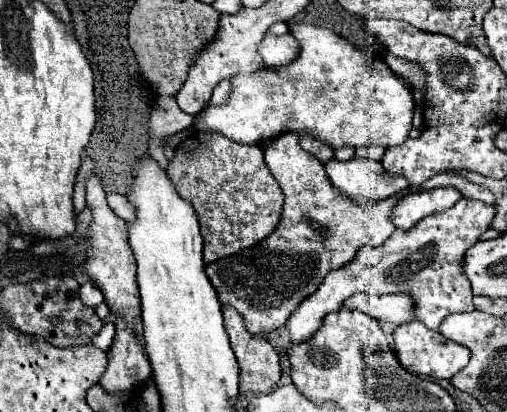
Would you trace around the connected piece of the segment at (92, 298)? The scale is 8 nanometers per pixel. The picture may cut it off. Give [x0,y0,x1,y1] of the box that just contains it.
[79,282,103,308]

